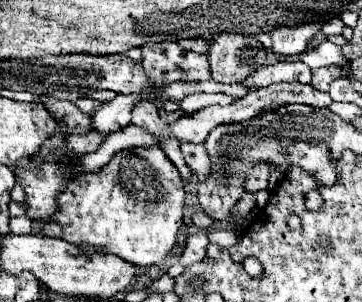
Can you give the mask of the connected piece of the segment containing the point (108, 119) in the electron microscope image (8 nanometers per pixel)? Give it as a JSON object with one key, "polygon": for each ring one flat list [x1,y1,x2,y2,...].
{"polygon":[[128,94,128,96,116,96,112,102,106,102,100,106,100,110,96,110,92,114,92,128,102,132,102,134,110,134,110,132,118,132,118,128,126,128,130,124,130,112,134,108,134,104,138,104,138,100,154,100,160,98,164,94]]}

